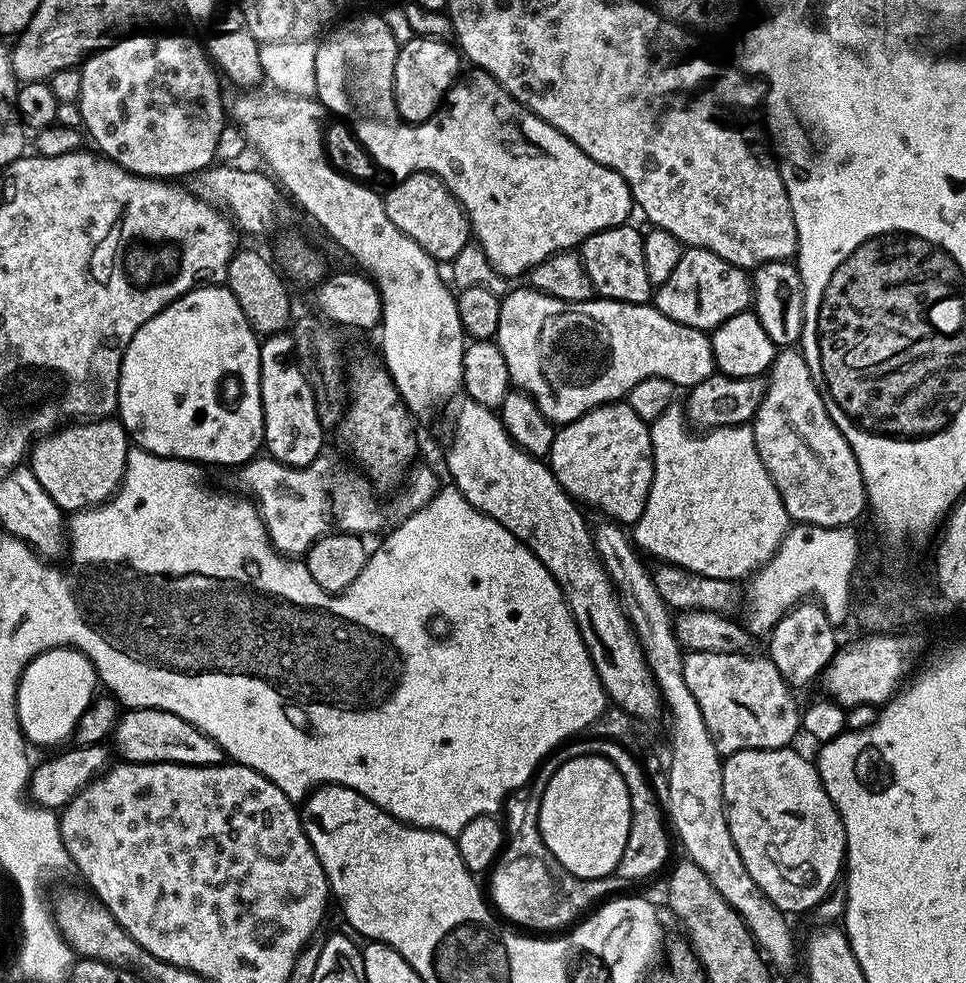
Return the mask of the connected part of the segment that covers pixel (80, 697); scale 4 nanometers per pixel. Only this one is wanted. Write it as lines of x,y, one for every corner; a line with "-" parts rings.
51,648
24,668
16,685
16,718
29,745
60,744
75,733
98,688
96,668
76,648

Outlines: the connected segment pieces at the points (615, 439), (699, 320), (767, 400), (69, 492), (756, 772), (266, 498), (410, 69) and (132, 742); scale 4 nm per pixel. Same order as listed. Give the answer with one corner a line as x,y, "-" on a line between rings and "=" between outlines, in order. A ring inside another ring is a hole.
626,402
601,404
599,408
582,414
574,422
556,428
552,449
548,452
546,463
558,478
568,495
581,505
589,504
621,526
635,526
642,518
646,498
652,489
652,434
649,425
=
685,247
674,274
655,289
654,307
682,326
715,330
726,318
753,307
752,282
745,269
727,264
718,254
705,248
=
784,346
777,351
776,359
766,376
764,397
750,427
754,442
758,446
758,454
786,506
789,521
823,528
846,528
855,525
855,520
863,512
865,515
868,495
864,489
858,458
854,458
850,442
842,438
842,430
834,426
824,400
820,397
818,386
810,374
810,366
806,366
803,352
792,346
=
119,419
72,422
33,443
30,467
42,490
54,498
60,511
75,514
111,500
124,481
129,447
128,431
=
795,747
786,748
755,748
754,750
742,750
734,755
727,757
723,761
724,769
722,770
722,798
724,799
724,817
728,823
728,829
732,835
734,846
738,850
738,854
742,858
742,862
746,866
746,870
750,874
750,878
754,880
760,887
760,893
767,896
771,904
778,909
779,912
785,914
793,914
792,912
804,912
812,910
823,900
830,892
832,892
835,881
842,876
842,869
846,864
846,853
844,851
844,824
840,821
838,810
834,806
834,802
830,802
830,794
826,794
826,790
822,786
822,778
818,774
815,763
811,759
808,760
800,752
795,752
=
264,454
237,471
239,491
260,511
268,539
277,552
289,558
303,557
318,538
331,531
349,532
361,538
367,537
367,532
385,531
384,510
376,501
372,481
363,471
350,468
347,459
328,455
321,454
305,468
291,468
=
413,36
396,53
394,90
396,112
405,123
419,124
439,111
447,92
461,73
459,51
443,39
=
134,708
125,711
110,737
116,743
116,752
129,764
193,764
210,766
225,763
226,757
218,742
178,714
161,708

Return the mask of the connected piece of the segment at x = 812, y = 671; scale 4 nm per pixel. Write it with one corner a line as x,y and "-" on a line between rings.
815,602
797,604
789,610
766,637
766,655
778,666
778,674
787,682
789,688
799,690
808,683
819,681
821,672
834,658
838,647
836,641
837,625
830,622
823,608

